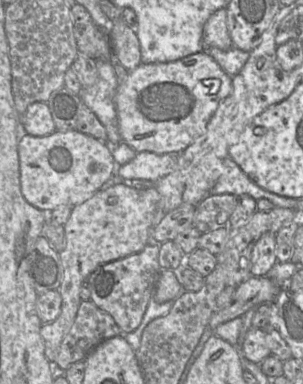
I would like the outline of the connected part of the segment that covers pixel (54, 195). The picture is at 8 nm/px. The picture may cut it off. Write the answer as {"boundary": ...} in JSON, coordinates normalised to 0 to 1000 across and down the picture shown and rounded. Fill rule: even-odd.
{"boundary":[[[185,339],[142,357],[69,346],[59,406],[73,508],[89,526],[142,549],[287,523],[383,451],[370,380],[254,339]]]}

